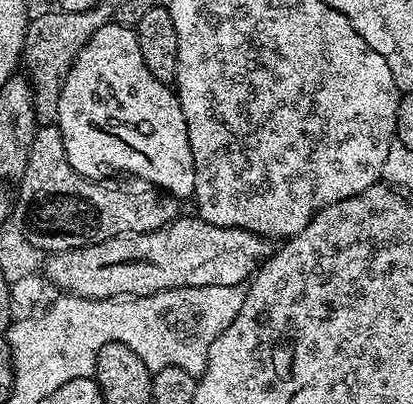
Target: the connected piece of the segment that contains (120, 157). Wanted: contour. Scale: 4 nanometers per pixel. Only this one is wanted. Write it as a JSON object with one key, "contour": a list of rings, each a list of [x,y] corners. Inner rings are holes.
{"contour":[[[111,20],[91,36],[88,44],[84,44],[62,85],[56,125],[62,133],[64,152],[68,152],[68,164],[86,178],[102,180],[107,177],[106,169],[119,170],[122,174],[139,178],[147,187],[167,190],[171,199],[193,199],[196,168],[180,100],[167,83],[156,80],[156,76],[148,72],[131,27]]]}

